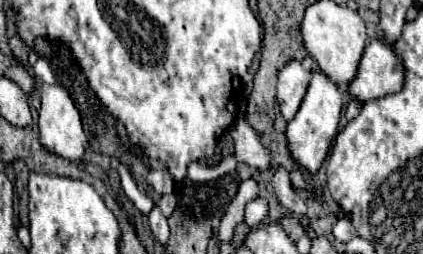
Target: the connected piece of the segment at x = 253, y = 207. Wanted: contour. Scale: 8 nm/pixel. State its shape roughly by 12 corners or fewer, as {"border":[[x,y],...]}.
{"border":[[254,199],[246,205],[244,221],[254,229],[268,215],[266,201]]}

